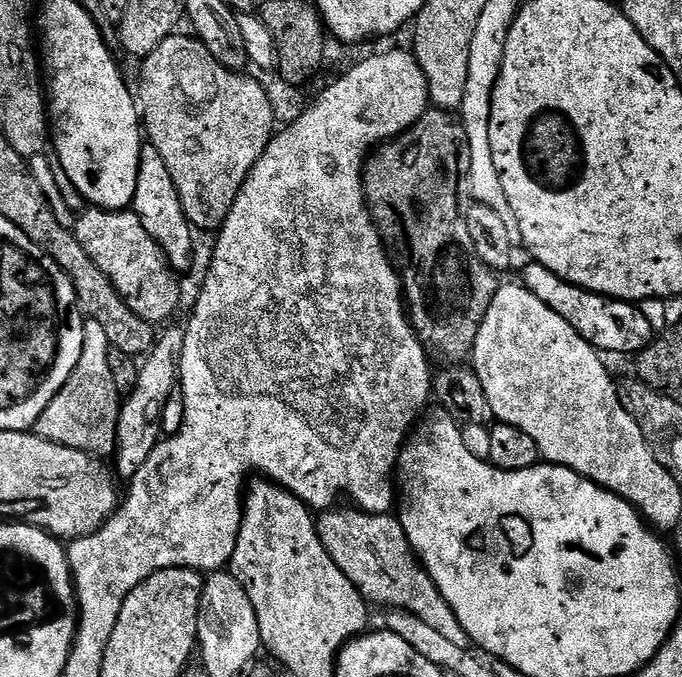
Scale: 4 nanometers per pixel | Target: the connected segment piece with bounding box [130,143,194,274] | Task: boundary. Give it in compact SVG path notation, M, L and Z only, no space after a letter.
M145 143L140 149L140 165L138 166L138 186L134 190L131 211L146 226L146 234L154 238L164 251L168 265L173 272L183 274L192 264L192 235L194 229L189 224L182 210L182 202L178 198L178 190L174 186L174 178L170 178L170 170L166 170L166 162L162 162L162 154L154 150L154 146Z

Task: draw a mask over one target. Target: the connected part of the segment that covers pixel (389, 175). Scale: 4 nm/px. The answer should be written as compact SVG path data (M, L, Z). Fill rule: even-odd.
M429 110L420 115L413 128L407 128L401 136L379 145L365 160L362 173L364 198L373 209L397 208L400 212L410 212L417 208L420 211L420 217L404 228L408 235L409 264L408 269L402 272L402 299L406 305L406 315L412 321L412 329L425 352L433 361L444 360L440 362L448 366L459 365L471 357L478 330L486 318L486 310L490 310L490 302L498 287L497 273L484 265L474 250L474 242L470 242L466 212L462 204L460 208L462 165L466 160L467 147L467 135L461 121L451 111Z

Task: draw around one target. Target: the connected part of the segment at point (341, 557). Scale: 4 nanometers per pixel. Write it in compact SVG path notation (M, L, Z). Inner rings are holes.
M355 506L340 507L319 513L316 533L326 554L334 558L334 566L350 578L353 586L364 595L365 601L372 606L385 604L385 609L414 614L426 622L426 626L442 634L449 642L454 642L454 646L468 648L470 641L466 630L462 630L454 610L450 610L446 598L442 598L430 574L412 551L399 519L392 514L374 516Z

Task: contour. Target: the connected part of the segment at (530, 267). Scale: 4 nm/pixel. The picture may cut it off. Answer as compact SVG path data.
M528 262L524 268L524 277L522 283L538 302L546 302L554 314L566 318L574 330L587 344L599 350L601 353L607 352L632 352L639 354L652 343L654 333L652 327L643 314L640 313L639 307L635 303L626 300L613 300L611 296L600 296L597 292L588 292L584 288L576 288L573 284L568 284L558 278L546 266L535 262Z

